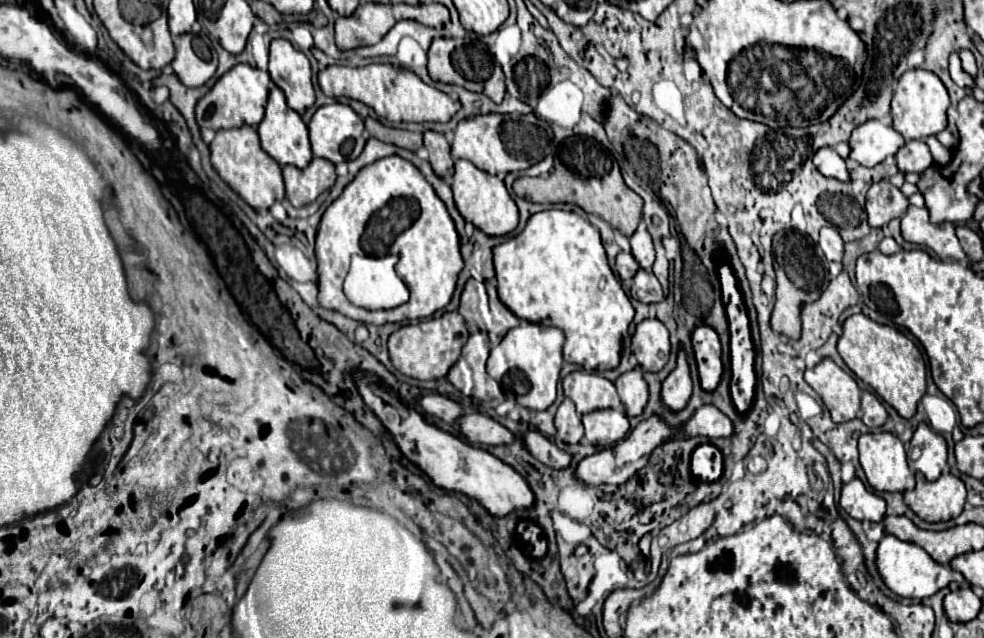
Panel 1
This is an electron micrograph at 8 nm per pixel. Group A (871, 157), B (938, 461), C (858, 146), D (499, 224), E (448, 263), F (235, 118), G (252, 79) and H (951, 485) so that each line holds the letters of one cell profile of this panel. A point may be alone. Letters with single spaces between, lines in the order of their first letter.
A C
B
D
E
F G
H

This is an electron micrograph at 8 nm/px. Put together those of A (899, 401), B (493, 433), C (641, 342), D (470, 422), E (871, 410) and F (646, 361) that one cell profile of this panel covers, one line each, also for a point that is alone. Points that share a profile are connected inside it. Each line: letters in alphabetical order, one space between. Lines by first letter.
A
B D
C F
E

